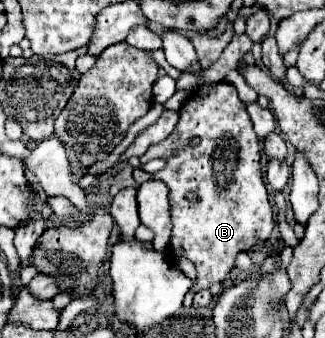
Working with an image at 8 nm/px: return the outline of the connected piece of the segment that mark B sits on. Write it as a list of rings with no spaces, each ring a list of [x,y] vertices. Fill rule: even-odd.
[[[217,84],[209,96],[193,92],[179,110],[179,122],[173,134],[151,146],[139,160],[141,166],[133,170],[137,184],[161,180],[169,188],[173,232],[165,256],[169,260],[187,258],[195,264],[197,280],[193,280],[191,292],[221,286],[235,268],[239,252],[249,250],[257,240],[271,238],[275,224],[267,188],[261,178],[259,140],[253,132],[247,106],[239,100],[233,84]],[[193,136],[199,136],[201,142],[187,146]],[[153,158],[167,158],[167,166],[149,174],[143,170],[143,164]],[[189,192],[197,194],[195,202],[187,200]]]

